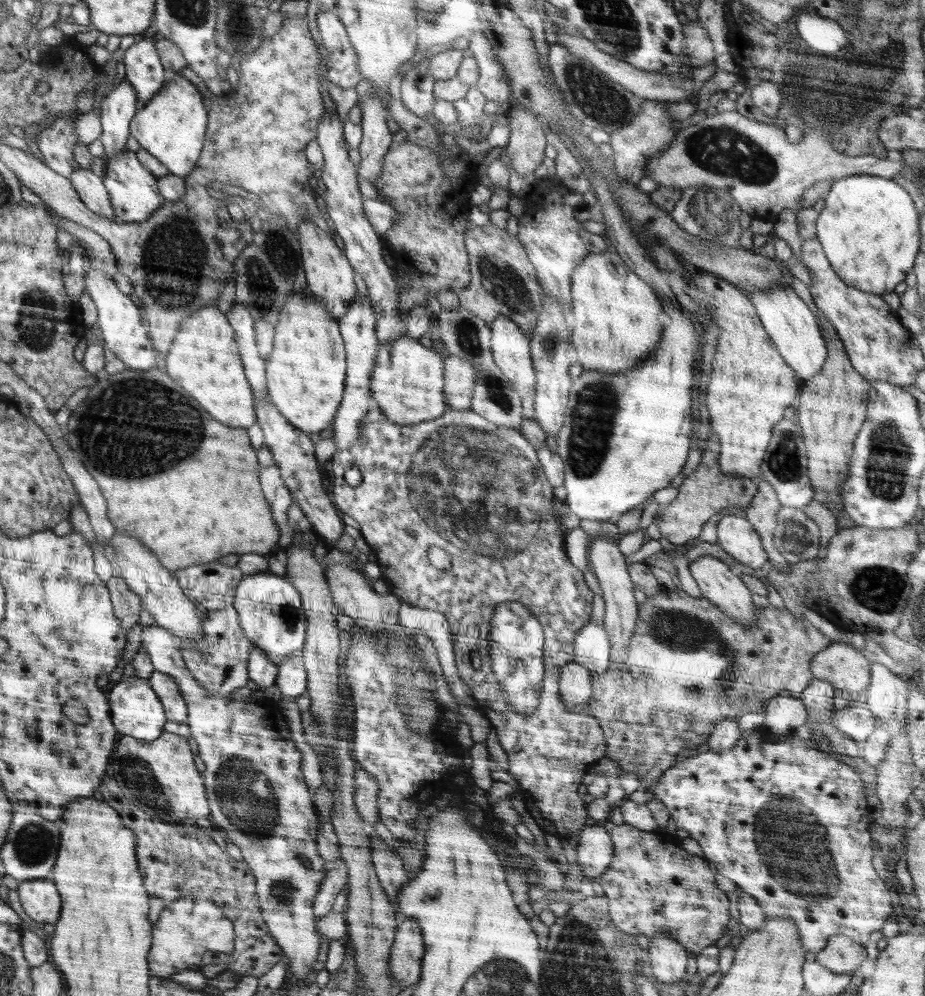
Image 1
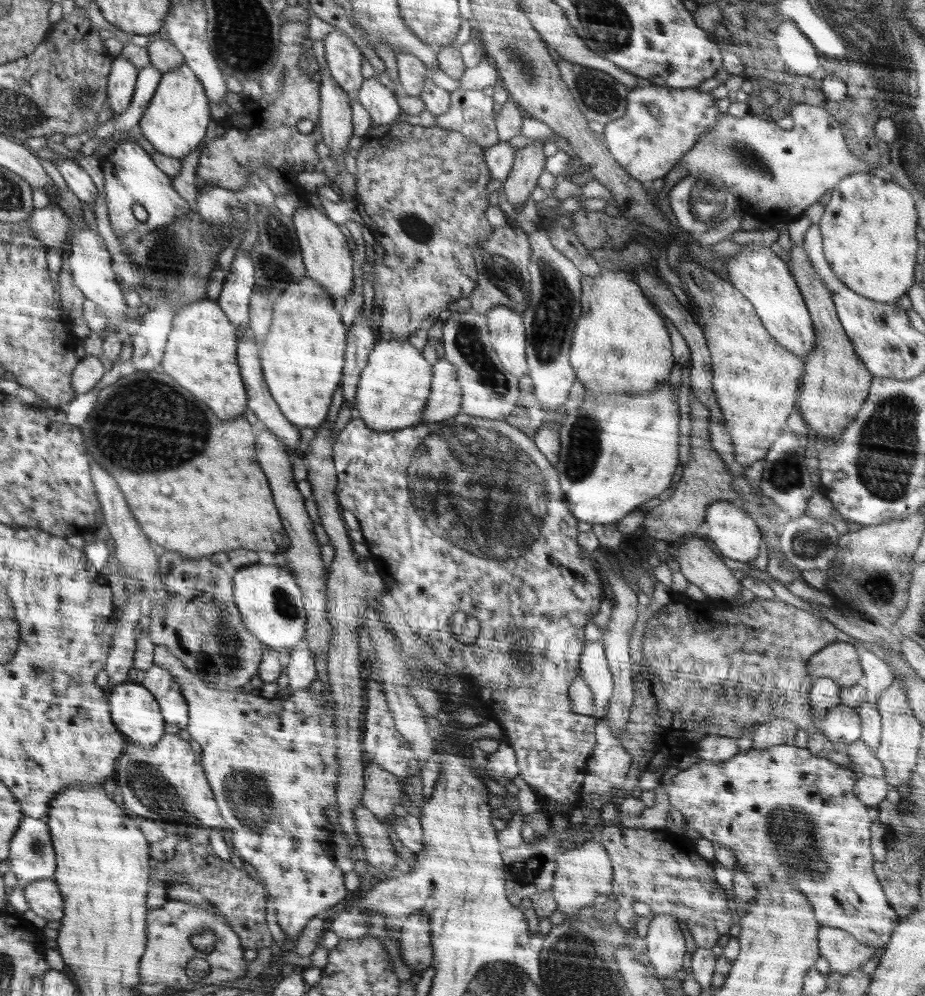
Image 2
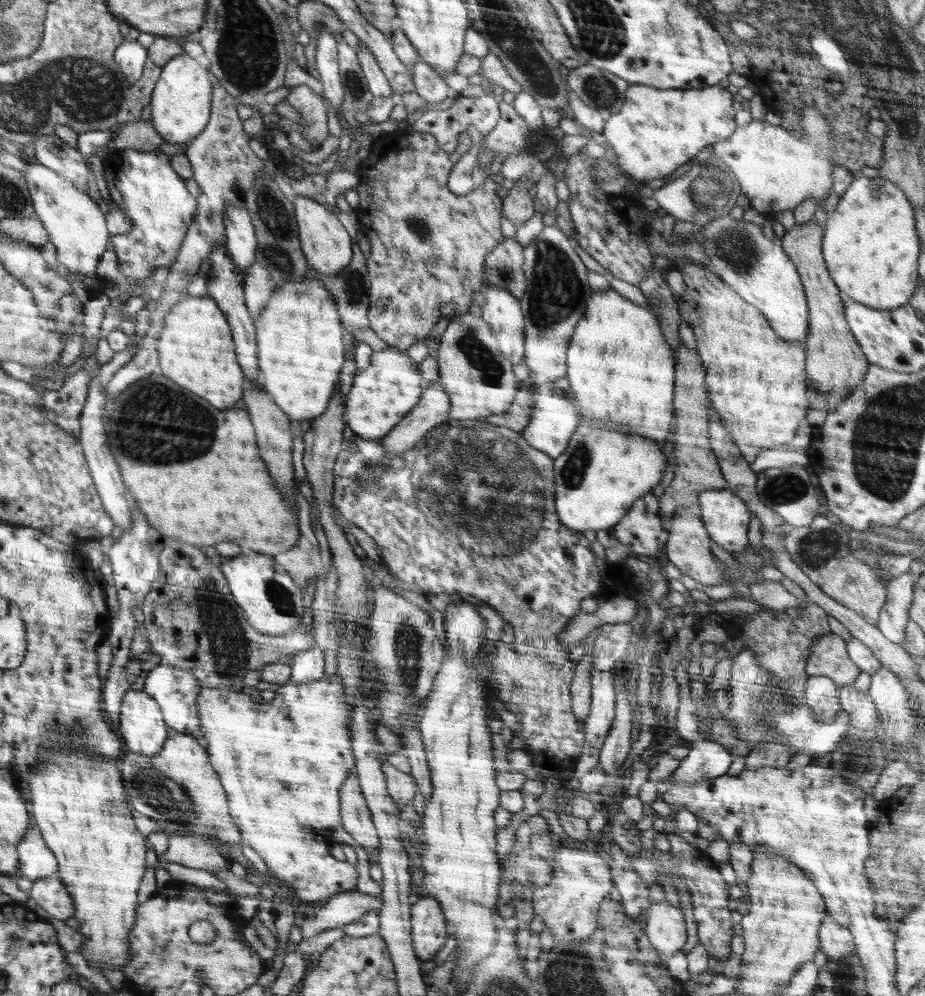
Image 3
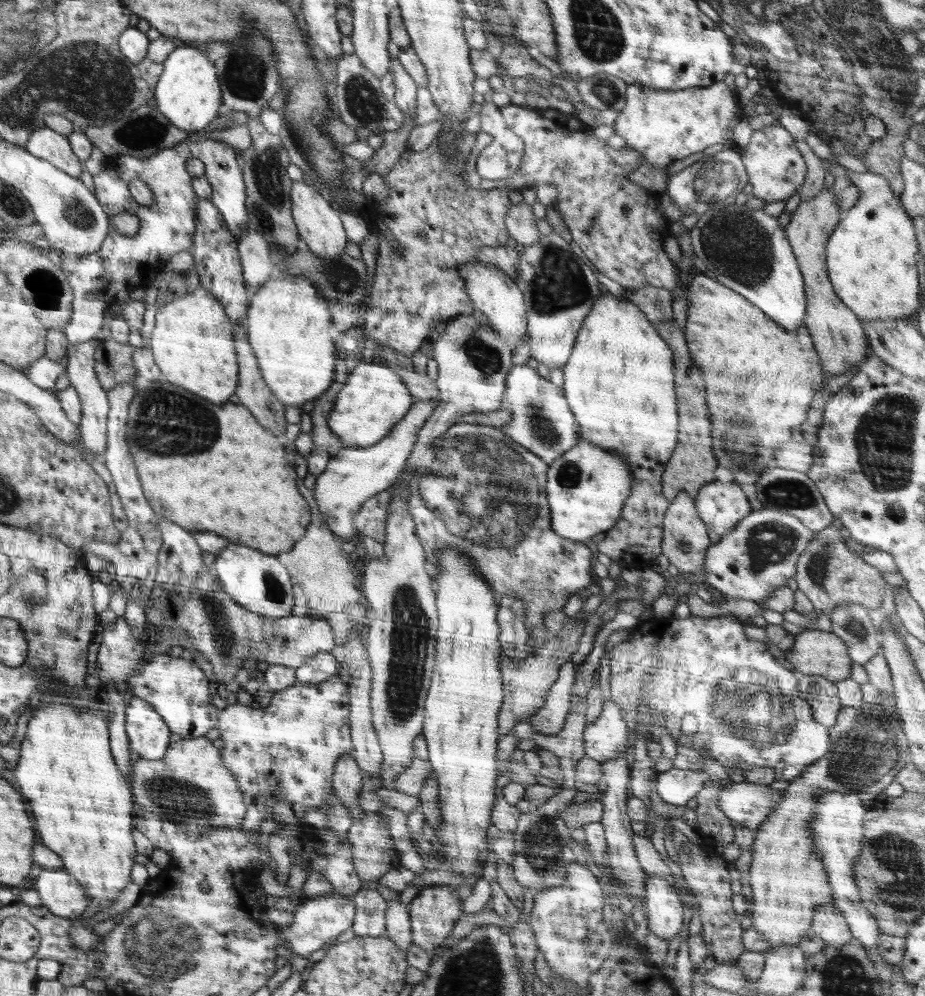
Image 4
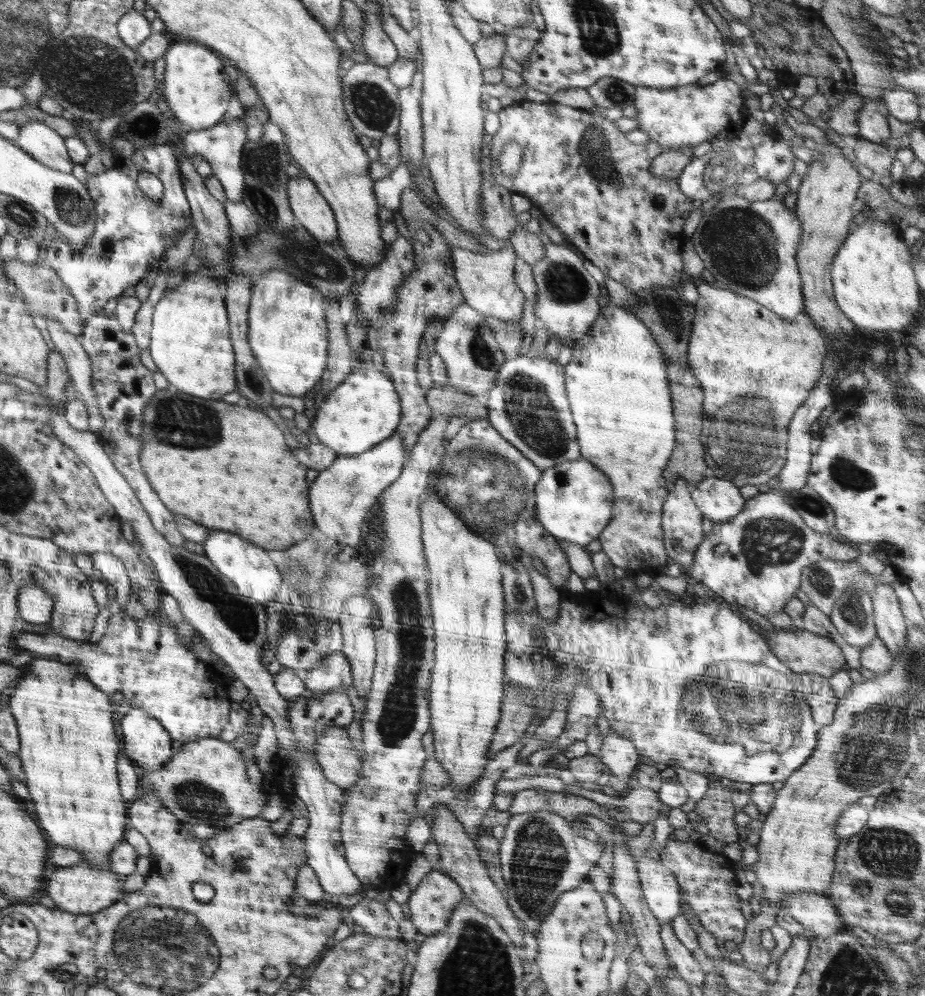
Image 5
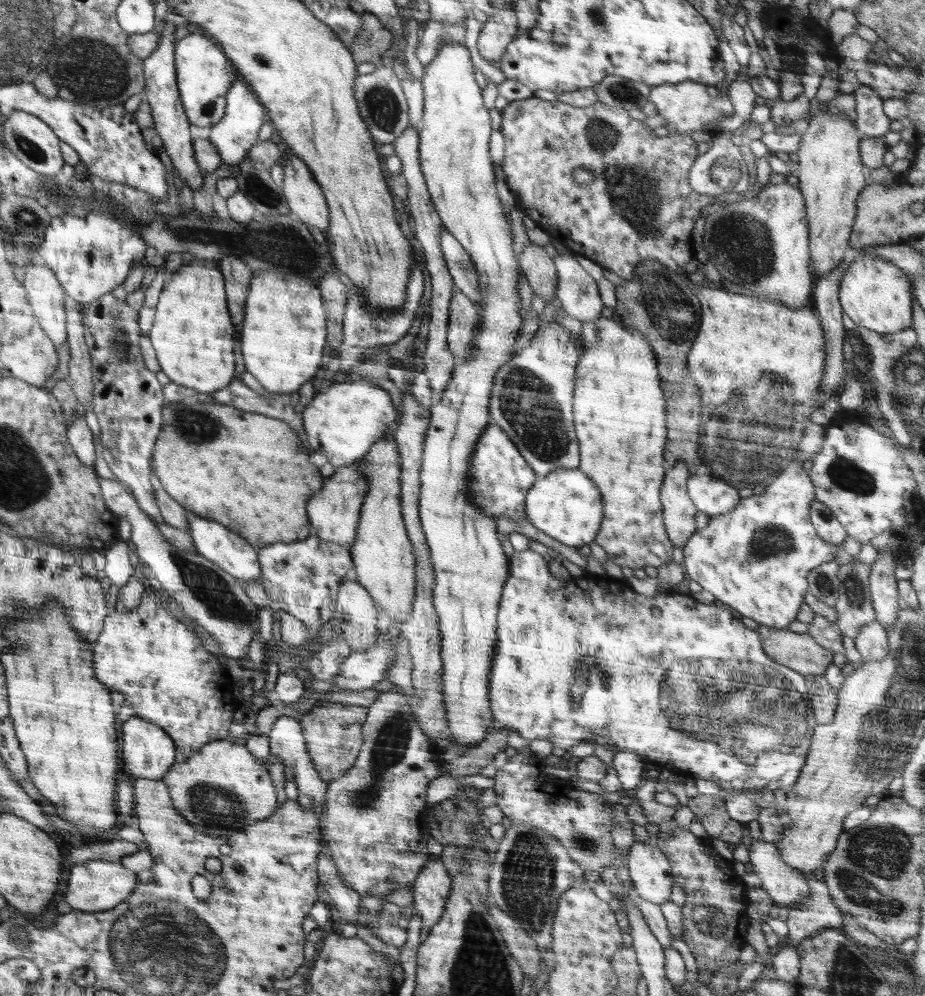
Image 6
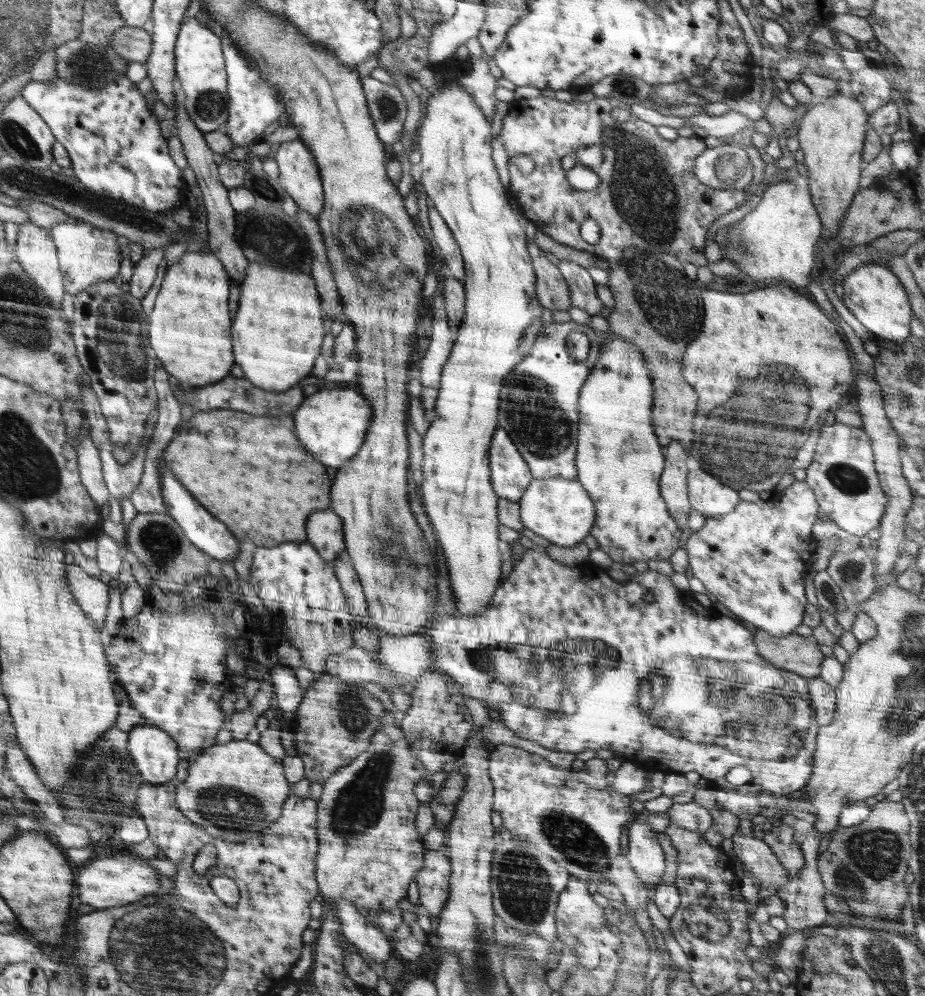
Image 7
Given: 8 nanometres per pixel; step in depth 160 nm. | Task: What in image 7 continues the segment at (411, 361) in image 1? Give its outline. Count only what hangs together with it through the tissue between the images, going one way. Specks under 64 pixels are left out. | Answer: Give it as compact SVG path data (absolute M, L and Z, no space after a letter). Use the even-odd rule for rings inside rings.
M346 385L336 386L336 390L322 390L305 400L294 414L294 418L298 418L298 434L302 434L302 442L310 446L310 454L312 458L318 458L318 462L326 462L326 466L336 469L345 465L360 450L369 429L373 416L369 402L360 390Z

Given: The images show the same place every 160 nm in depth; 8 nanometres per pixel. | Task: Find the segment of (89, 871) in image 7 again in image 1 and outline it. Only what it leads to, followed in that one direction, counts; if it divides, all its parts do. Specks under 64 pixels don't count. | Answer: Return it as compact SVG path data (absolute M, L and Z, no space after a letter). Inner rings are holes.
M28 880L18 885L19 899L24 912L36 922L54 924L60 916L60 896L50 880Z

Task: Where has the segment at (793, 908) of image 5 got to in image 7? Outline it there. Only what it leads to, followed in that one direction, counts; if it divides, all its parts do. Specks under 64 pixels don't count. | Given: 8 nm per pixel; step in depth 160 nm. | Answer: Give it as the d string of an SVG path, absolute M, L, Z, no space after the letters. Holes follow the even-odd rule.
M742 829L731 836L735 856L746 870L761 881L777 884L779 888L790 881L787 870L781 865L780 857L776 858L773 850L763 839Z

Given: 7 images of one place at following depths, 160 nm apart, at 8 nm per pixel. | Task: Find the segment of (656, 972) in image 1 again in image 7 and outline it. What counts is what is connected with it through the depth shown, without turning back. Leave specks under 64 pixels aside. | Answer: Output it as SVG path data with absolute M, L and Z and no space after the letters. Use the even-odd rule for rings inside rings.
M635 815L628 834L629 849L625 855L635 870L636 876L646 886L662 883L665 854L658 842L659 834L639 815Z

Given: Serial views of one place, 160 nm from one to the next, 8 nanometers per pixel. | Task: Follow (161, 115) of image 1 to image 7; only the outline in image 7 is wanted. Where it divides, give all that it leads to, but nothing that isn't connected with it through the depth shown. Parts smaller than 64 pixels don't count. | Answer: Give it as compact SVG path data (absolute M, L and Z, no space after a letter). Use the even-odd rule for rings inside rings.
M185 18L175 44L174 67L185 92L185 109L199 132L216 131L229 118L229 88L226 88L225 58L220 38L198 19Z

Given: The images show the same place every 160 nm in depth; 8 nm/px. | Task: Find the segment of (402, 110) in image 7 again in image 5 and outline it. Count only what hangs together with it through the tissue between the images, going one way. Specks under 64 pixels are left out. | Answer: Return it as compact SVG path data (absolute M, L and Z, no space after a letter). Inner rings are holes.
M371 62L356 63L350 70L342 73L340 84L348 120L358 136L363 135L380 141L386 136L398 133L401 113L399 88L390 82L387 68Z

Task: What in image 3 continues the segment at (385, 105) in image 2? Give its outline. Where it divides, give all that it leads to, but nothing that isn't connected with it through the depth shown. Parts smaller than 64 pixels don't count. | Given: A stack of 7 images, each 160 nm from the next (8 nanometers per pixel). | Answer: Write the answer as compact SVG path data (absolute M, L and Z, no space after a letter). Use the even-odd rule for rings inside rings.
M360 43L360 46L356 48L356 52L357 52L358 63L362 68L366 84L368 84L368 88L370 89L370 92L373 94L373 98L379 99L379 98L392 97L396 98L395 100L398 101L397 97L393 94L392 87L388 83L388 80L382 73L382 70L380 70L380 66L378 66L376 60L374 60L375 56L373 55L373 52L370 52L370 50L368 50L368 48L366 48L366 46L364 46L364 44L362 43Z

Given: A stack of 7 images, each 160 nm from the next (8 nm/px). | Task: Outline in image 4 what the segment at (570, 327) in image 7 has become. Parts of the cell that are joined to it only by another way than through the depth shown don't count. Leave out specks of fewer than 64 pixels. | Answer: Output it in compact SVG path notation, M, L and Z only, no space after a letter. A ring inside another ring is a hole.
M513 364L506 375L503 404L504 408L511 412L511 421L500 429L514 442L548 463L554 462L567 450L574 448L580 440L580 426L576 424L575 416L568 408L562 390L528 365Z

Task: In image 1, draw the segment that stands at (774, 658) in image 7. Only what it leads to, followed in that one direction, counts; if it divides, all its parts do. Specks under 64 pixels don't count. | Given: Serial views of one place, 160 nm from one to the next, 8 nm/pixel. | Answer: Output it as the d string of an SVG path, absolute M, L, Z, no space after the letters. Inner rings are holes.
M832 642L822 652L814 655L811 660L811 671L816 679L831 682L836 692L845 694L856 702L867 691L871 677L871 662L854 647Z

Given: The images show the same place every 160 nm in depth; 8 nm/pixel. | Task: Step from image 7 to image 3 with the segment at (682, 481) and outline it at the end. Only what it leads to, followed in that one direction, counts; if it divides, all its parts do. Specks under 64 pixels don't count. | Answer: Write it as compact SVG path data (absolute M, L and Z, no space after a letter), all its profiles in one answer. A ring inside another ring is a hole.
M678 509L672 517L672 526L667 536L666 553L674 566L695 579L699 585L716 586L725 576L725 564L719 561L710 549L710 537L698 513L693 509Z

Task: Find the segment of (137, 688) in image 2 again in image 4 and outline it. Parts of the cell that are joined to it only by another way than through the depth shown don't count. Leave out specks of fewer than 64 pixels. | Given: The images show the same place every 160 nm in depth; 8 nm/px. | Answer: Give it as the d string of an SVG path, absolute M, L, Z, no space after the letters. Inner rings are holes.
M133 697L125 710L129 747L146 761L162 759L168 752L170 730L166 721L145 699Z

